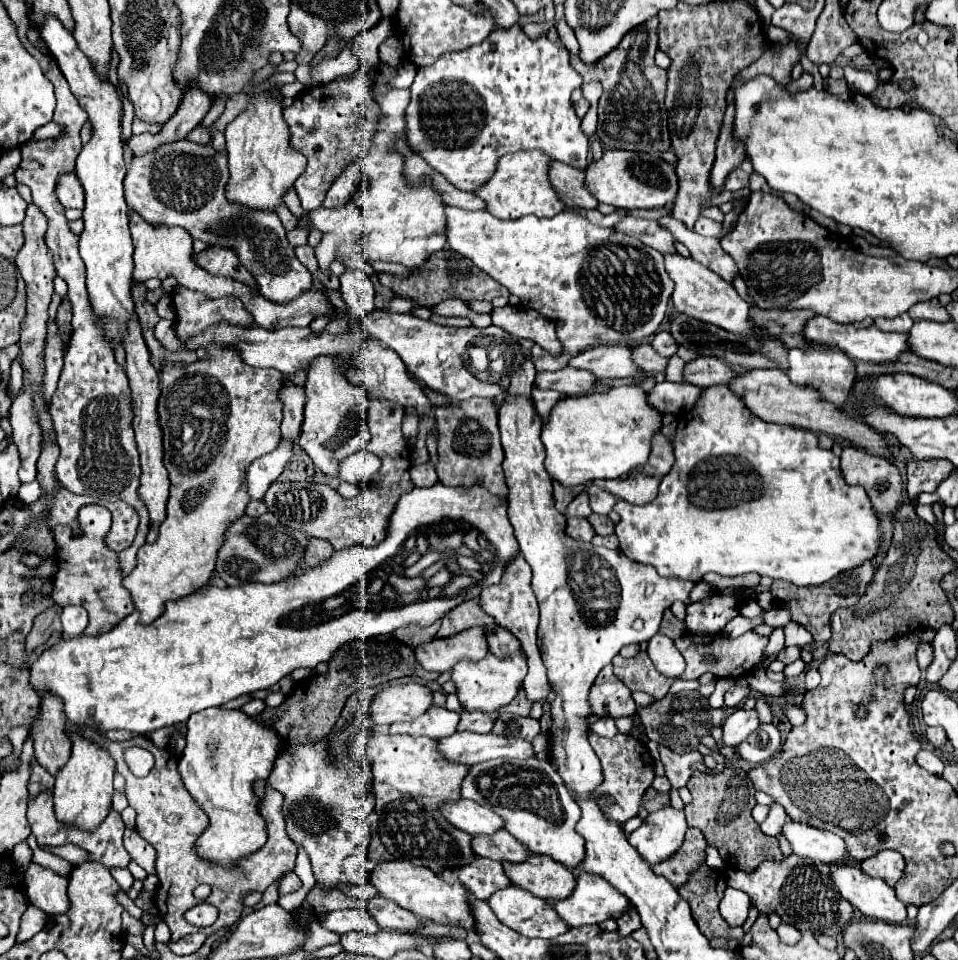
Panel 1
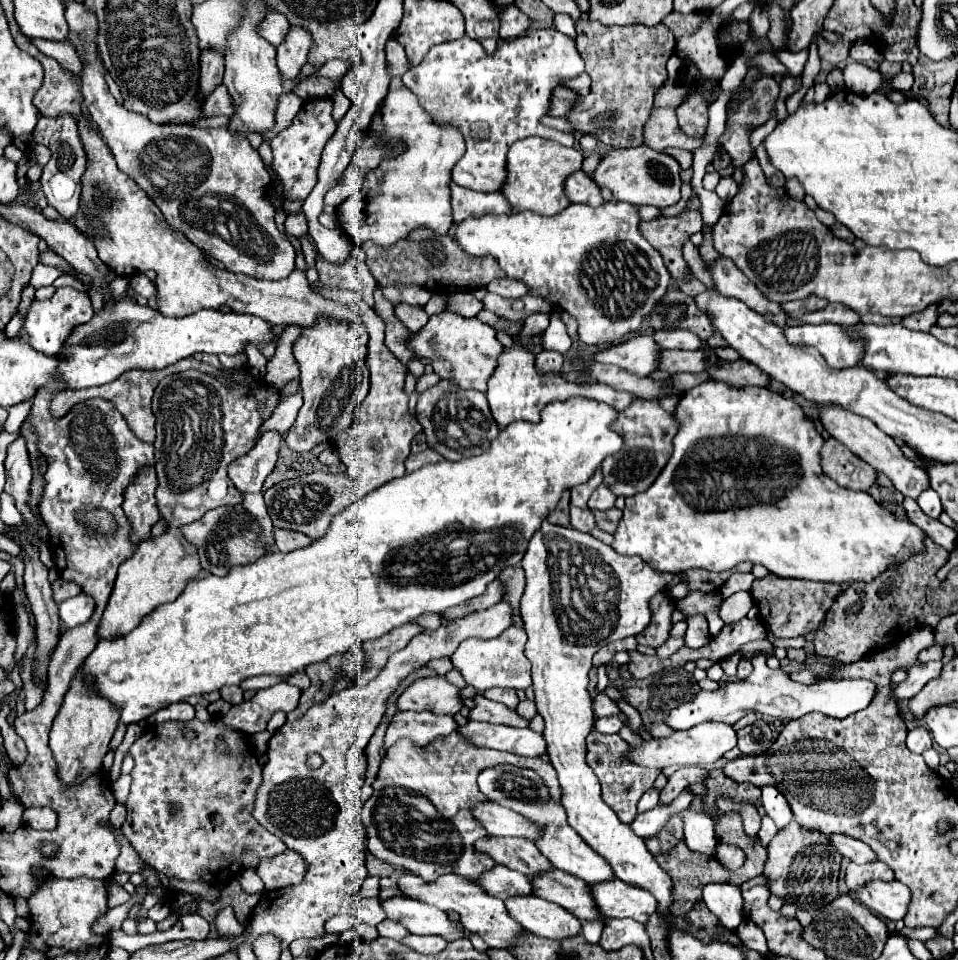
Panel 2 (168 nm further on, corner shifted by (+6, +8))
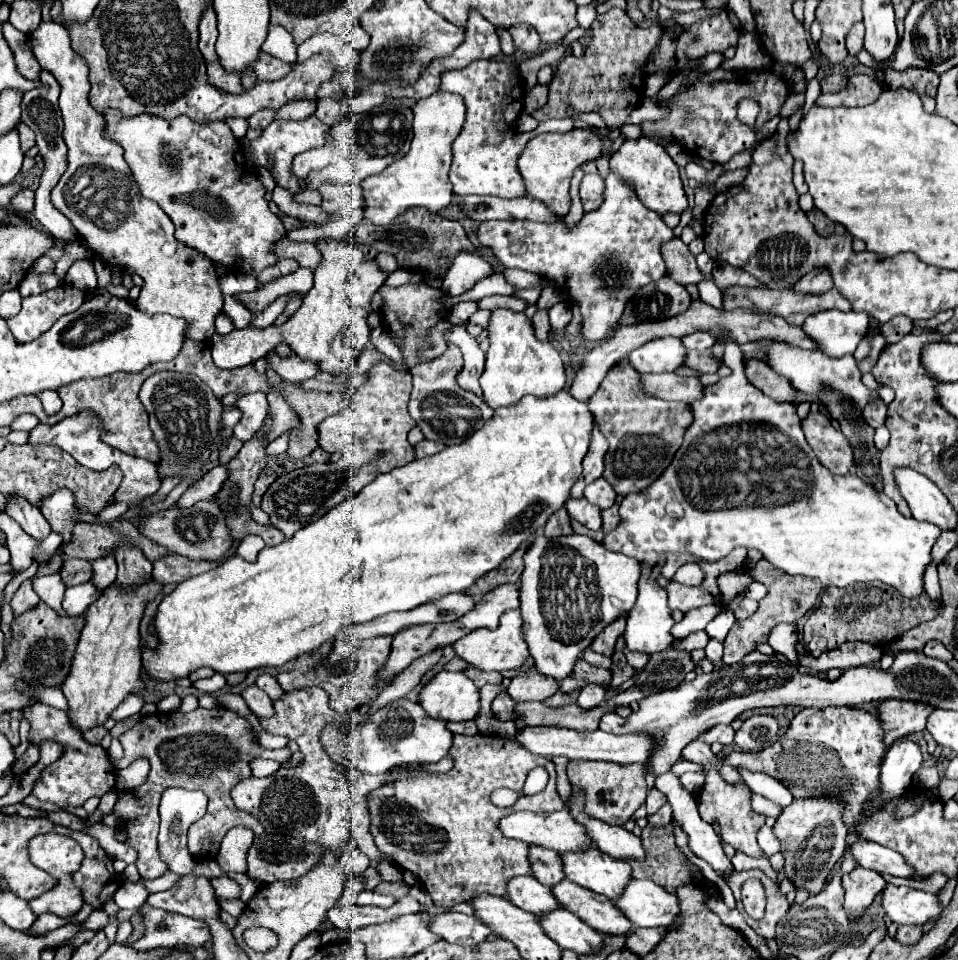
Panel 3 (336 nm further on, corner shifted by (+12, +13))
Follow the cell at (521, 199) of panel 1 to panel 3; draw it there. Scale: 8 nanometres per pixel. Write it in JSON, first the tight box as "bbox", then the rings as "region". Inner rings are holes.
{"bbox":[518,128,602,216],"region":[[[574,128],[566,134],[538,134],[518,156],[518,172],[524,180],[524,188],[530,198],[540,200],[546,208],[558,216],[566,216],[570,208],[568,186],[572,172],[586,160],[594,160],[602,154],[602,140],[590,128]]]}

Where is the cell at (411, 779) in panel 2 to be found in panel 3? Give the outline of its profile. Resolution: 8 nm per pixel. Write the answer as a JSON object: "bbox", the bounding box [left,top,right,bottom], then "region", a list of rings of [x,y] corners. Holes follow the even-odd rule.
{"bbox":[366,734,564,908],"region":[[[454,734],[448,756],[454,760],[454,766],[444,774],[430,774],[416,764],[392,770],[392,774],[406,770],[408,776],[386,782],[366,796],[370,834],[382,854],[418,876],[436,906],[452,908],[458,902],[468,902],[472,892],[488,892],[504,898],[508,880],[512,876],[532,874],[532,870],[528,864],[528,844],[502,836],[496,824],[502,816],[516,810],[556,812],[564,808],[556,790],[554,762],[524,752],[512,738],[484,734]],[[536,766],[544,766],[550,774],[550,782],[542,792],[520,796],[510,808],[492,804],[490,794],[498,788],[510,788],[522,794],[526,776]]]}

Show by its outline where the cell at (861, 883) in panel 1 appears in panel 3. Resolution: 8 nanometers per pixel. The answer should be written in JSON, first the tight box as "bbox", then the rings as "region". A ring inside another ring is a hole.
{"bbox":[880,884,942,924],"region":[[[886,884],[880,898],[886,916],[896,924],[926,924],[928,920],[936,920],[942,912],[934,894],[908,886]]]}

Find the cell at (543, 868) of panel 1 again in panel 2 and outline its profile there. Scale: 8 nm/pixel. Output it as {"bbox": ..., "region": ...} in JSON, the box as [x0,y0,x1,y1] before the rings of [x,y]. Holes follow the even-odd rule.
{"bbox":[532,869,606,921],"region":[[[550,869],[534,877],[532,885],[534,895],[568,909],[580,921],[606,921],[604,917],[598,917],[594,901],[590,901],[590,885],[586,885],[582,879],[576,879],[558,869]]]}

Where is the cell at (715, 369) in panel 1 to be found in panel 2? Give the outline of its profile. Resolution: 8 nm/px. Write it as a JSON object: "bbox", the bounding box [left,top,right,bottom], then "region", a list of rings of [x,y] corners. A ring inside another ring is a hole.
{"bbox":[708,359,770,387],"region":[[[738,359],[732,361],[730,365],[724,361],[718,361],[718,365],[710,367],[708,373],[712,375],[712,379],[730,383],[734,387],[748,387],[748,385],[756,385],[756,387],[768,387],[770,385],[770,375],[764,373],[762,369],[754,367],[750,361],[746,359]]]}

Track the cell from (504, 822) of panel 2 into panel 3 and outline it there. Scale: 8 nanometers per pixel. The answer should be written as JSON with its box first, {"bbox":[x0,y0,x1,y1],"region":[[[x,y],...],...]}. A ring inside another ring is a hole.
{"bbox":[498,808,594,852],"region":[[[566,808],[560,812],[512,812],[498,822],[498,828],[506,838],[546,846],[556,852],[570,852],[576,848],[584,850],[584,848],[594,846],[592,840],[588,838],[588,834],[584,832],[584,828],[580,824],[576,824],[576,820],[572,820],[572,816]]]}

